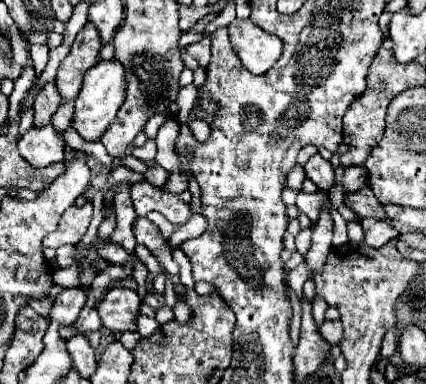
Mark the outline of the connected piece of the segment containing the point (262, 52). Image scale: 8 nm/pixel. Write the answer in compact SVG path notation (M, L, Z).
M235 19L229 27L229 39L243 67L253 75L269 71L283 53L283 41L263 31L251 19Z

